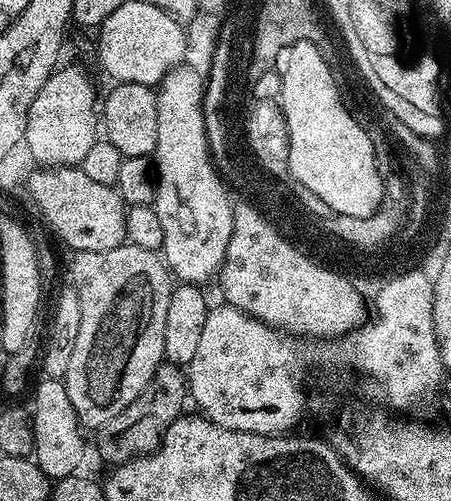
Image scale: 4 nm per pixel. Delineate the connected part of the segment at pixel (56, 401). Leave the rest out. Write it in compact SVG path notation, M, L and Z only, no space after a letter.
M43 379L35 389L35 406L30 406L29 412L35 436L33 459L39 464L41 471L52 479L80 472L84 430L79 424L79 416L73 411L73 403L69 403L66 384L59 379Z

